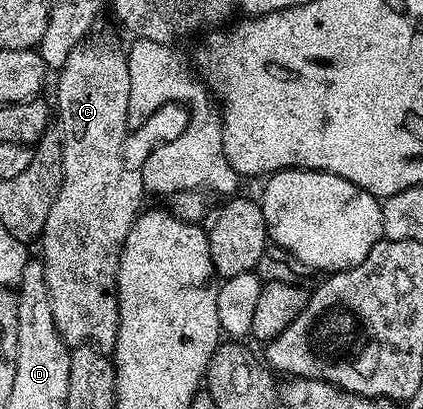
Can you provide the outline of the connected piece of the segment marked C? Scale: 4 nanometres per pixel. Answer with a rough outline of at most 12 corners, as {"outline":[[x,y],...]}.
{"outline":[[127,56],[57,70],[63,183],[41,235],[53,320],[115,352],[119,257],[145,203],[123,159]]}

